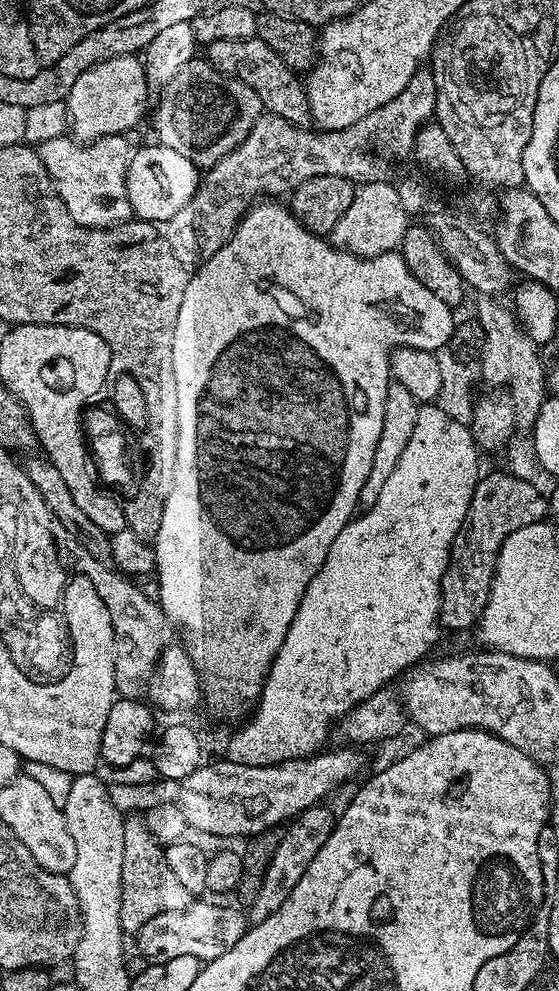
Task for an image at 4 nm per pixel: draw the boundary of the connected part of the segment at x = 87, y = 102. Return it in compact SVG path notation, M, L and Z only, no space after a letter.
M135 55L118 56L98 62L74 82L66 101L71 135L81 142L101 140L107 136L131 133L131 128L144 116L150 85L145 65Z

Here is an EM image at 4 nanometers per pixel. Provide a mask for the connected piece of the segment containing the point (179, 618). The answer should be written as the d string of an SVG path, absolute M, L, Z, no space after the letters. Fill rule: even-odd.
M257 202L245 212L240 225L236 227L236 233L220 247L210 259L205 260L189 275L186 294L182 294L182 306L178 310L178 322L174 326L174 350L172 351L172 373L174 374L174 383L180 384L180 465L176 471L176 483L170 490L170 498L166 498L166 510L162 510L162 526L158 526L158 534L154 541L156 549L156 570L154 581L160 587L160 596L158 603L165 616L168 617L168 623L178 626L185 632L182 637L182 643L188 650L188 657L192 659L192 665L197 675L200 676L200 687L202 689L202 700L208 703L208 708L216 716L221 716L224 720L236 720L249 715L250 709L260 698L260 691L264 689L264 683L268 677L270 666L286 638L286 630L290 630L290 622L294 622L294 614L298 614L298 606L302 602L302 594L306 594L306 586L322 570L322 562L326 562L326 554L330 554L330 546L334 546L334 538L342 534L342 530L348 525L349 520L357 515L362 486L366 486L366 478L370 474L370 466L374 462L374 446L378 446L378 434L382 434L382 414L386 406L386 390L390 383L390 357L392 349L397 346L405 348L417 348L418 350L433 349L440 350L447 345L448 340L452 337L452 331L456 329L458 323L453 309L448 307L438 294L426 290L414 274L406 266L406 262L400 256L399 251L378 254L377 256L355 256L349 252L344 252L341 248L332 247L331 243L323 235L306 230L298 222L298 218L287 207L284 208L280 202Z

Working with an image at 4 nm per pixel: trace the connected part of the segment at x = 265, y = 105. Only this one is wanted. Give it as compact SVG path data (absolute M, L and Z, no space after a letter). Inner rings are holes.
M257 36L246 40L231 39L230 42L214 42L207 45L208 62L224 76L231 76L258 94L261 107L270 113L286 118L288 122L300 127L311 123L311 112L307 89L299 75L283 62L282 58Z

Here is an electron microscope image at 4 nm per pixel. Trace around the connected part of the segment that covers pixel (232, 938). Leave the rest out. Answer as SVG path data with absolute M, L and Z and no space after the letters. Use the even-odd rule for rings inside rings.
M193 902L186 910L174 910L173 912L163 912L158 914L142 930L135 933L134 940L140 947L140 952L145 956L147 963L162 964L170 962L172 958L185 957L189 955L201 962L207 962L214 958L222 958L238 938L242 938L246 931L246 916L243 911L239 912L236 908L227 908L224 904L200 904L204 902Z

